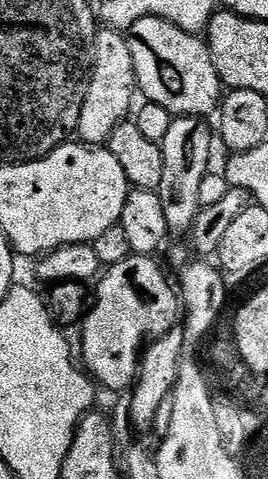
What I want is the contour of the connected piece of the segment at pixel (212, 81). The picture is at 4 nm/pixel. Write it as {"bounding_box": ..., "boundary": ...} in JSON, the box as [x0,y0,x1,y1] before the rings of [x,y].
{"bounding_box":[127,16,223,117],"boundary":[[[147,16],[139,18],[127,29],[127,39],[131,50],[131,62],[137,88],[145,95],[150,104],[158,104],[166,108],[174,117],[200,116],[208,117],[208,112],[218,107],[223,96],[223,85],[215,66],[211,62],[208,43],[200,35],[179,30],[171,21],[163,18]]]}

